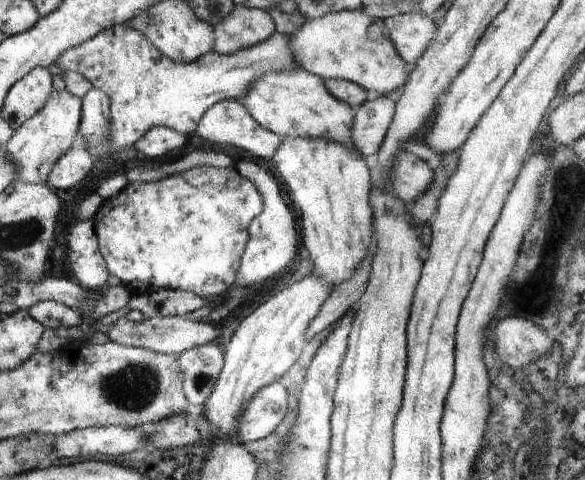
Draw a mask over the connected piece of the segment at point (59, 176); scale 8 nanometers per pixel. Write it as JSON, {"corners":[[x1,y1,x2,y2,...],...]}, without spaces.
{"corners":[[80,144,74,146,63,158,57,160,55,168,51,170,48,180,51,188,60,193,63,190,76,188,93,168,93,162,95,158,85,150,84,146]]}

